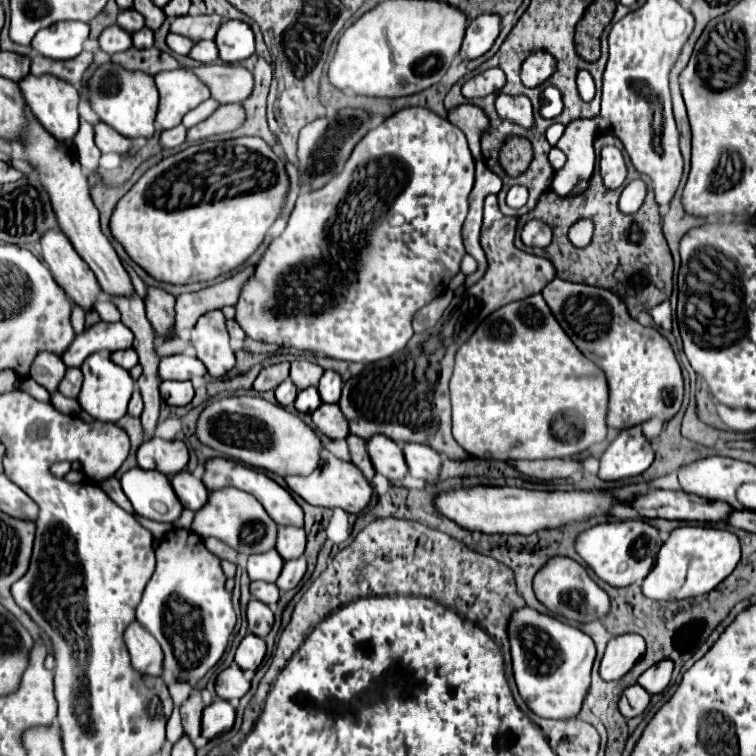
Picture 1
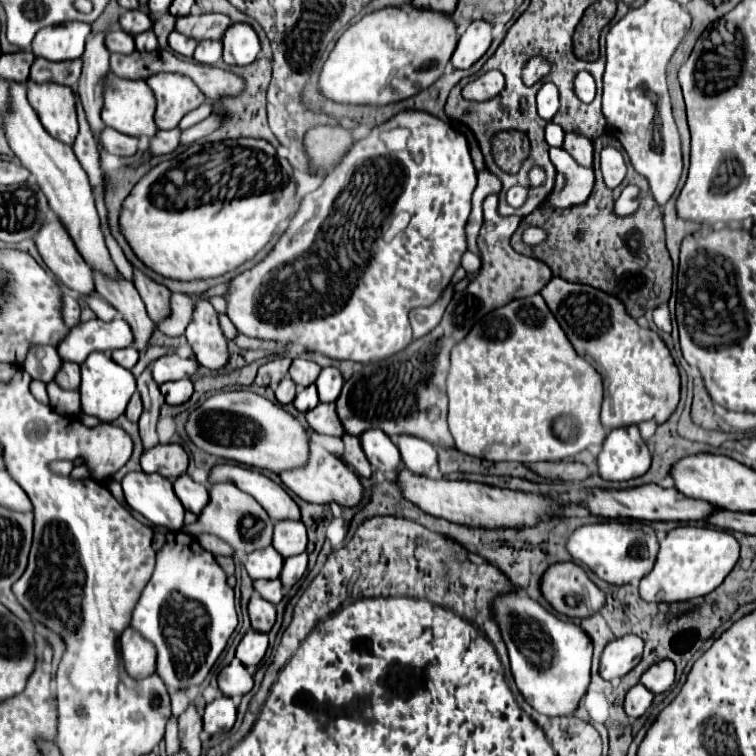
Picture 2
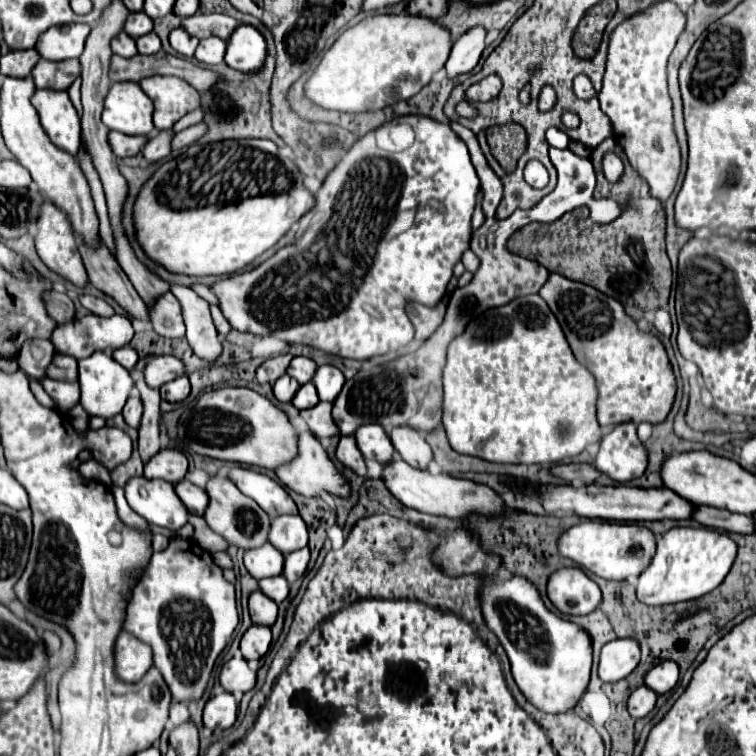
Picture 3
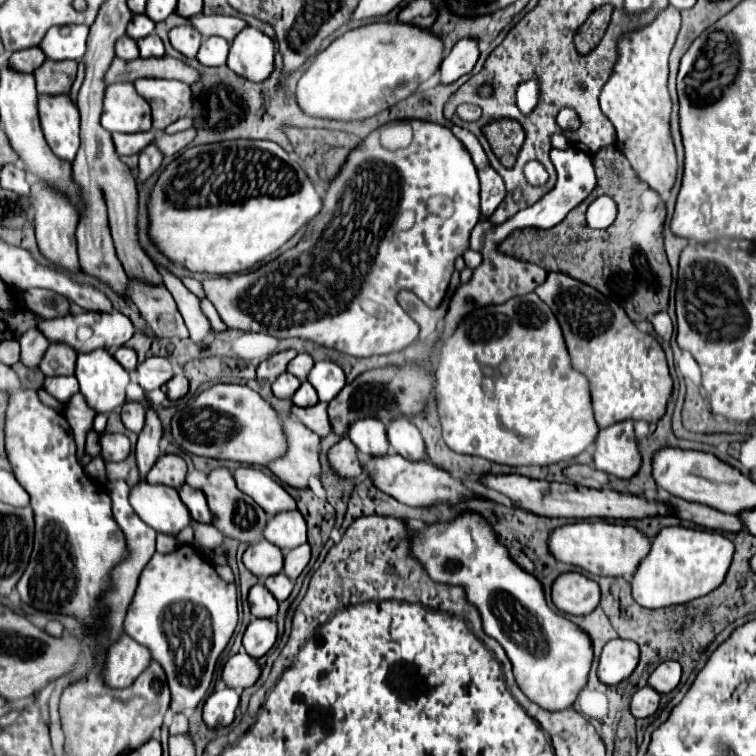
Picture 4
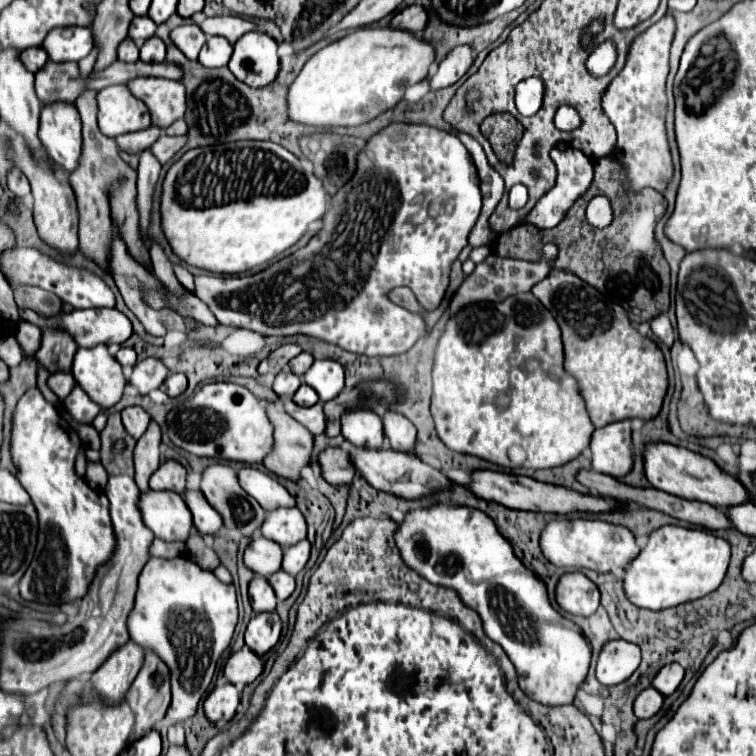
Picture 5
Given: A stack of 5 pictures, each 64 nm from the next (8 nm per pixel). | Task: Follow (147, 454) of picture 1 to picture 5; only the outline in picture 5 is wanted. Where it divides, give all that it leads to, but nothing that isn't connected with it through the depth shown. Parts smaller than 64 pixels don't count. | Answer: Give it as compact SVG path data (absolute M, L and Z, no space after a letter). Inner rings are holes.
M166 460L150 478L152 490L170 490L180 496L186 494L186 468L174 460Z

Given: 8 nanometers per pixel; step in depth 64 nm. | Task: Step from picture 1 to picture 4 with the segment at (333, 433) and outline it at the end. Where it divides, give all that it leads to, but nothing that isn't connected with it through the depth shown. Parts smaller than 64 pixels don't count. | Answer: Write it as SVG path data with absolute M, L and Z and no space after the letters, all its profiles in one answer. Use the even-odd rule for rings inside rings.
M318 402L316 406L310 406L310 408L292 406L292 414L300 422L304 422L312 432L316 432L320 438L330 434L330 422L328 422L328 414L326 414L326 404Z

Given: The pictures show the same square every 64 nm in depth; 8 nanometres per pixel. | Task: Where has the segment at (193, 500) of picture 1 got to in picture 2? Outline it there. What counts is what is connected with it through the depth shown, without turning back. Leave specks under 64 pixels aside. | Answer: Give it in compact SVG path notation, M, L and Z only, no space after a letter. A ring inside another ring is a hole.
M180 476L174 482L174 492L182 500L184 508L198 514L208 504L208 490L202 484L196 484L190 476Z

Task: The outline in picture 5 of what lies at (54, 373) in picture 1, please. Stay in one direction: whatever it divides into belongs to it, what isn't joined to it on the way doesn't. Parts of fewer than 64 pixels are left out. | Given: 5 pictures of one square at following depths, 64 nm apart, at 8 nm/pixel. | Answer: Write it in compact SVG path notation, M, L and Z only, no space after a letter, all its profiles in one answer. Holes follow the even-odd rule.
M18 320L18 330L16 330L16 340L20 342L20 346L24 348L26 354L36 354L38 350L38 340L40 340L40 328L30 324L30 322L24 322L24 320Z

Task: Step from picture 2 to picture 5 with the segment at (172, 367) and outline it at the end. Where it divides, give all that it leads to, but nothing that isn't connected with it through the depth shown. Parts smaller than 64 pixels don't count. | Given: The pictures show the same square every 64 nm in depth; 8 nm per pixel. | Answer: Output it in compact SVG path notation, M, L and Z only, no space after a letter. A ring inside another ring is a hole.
M146 358L132 368L132 374L128 376L128 384L132 384L140 394L148 394L148 392L160 388L160 384L166 380L168 374L170 372L162 364L162 360Z

